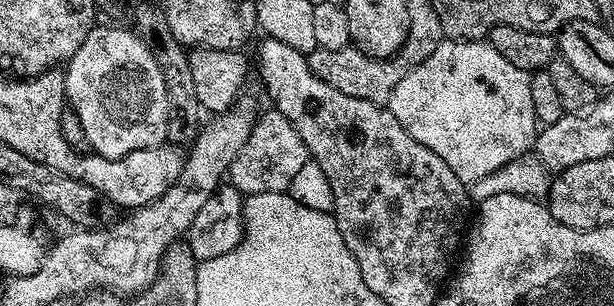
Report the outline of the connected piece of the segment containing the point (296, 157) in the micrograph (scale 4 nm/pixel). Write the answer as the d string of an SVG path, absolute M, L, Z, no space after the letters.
M276 109L268 110L256 116L243 149L239 149L227 172L228 182L242 196L272 191L288 192L291 181L295 181L295 173L299 173L299 169L303 169L303 165L311 159L303 137L295 133L295 125L291 125L291 121L287 121L287 117Z

